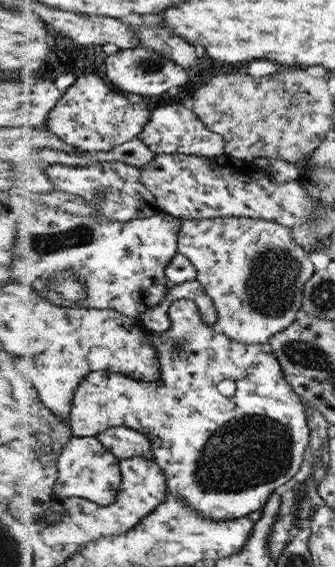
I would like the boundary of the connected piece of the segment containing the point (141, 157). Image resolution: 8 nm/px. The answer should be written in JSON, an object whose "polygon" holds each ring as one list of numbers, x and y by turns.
{"polygon":[[134,138,111,151,89,152,92,160,98,162,125,162,138,168,150,165,157,154,141,139]]}

